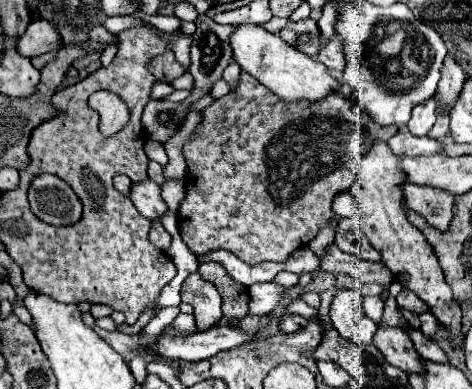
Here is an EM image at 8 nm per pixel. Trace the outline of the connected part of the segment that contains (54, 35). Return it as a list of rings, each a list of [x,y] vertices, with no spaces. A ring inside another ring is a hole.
[[[36,18],[24,32],[24,38],[18,42],[18,52],[22,52],[22,56],[34,58],[52,50],[60,50],[62,46],[62,38],[54,24],[44,18]]]

